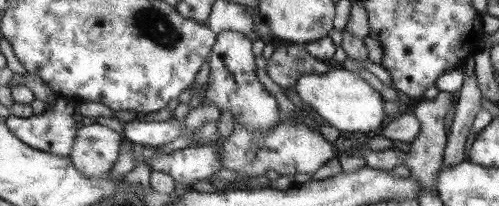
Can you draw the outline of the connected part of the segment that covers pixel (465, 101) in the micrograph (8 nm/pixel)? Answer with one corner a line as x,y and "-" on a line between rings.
470,72
460,91
458,91
454,120
450,125
444,152
444,167
452,167
452,165
458,165
458,163
466,161
466,153
464,152
466,139
468,139
476,115
483,109
482,98
478,77

